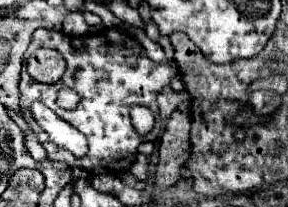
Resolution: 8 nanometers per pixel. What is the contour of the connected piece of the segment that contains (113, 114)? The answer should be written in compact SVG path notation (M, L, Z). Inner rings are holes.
M107 28L97 34L85 34L85 36L69 36L65 32L55 30L37 30L37 34L31 40L31 48L55 48L59 50L67 60L67 72L65 80L59 84L41 84L33 78L21 78L19 90L21 90L21 110L23 118L31 126L31 130L37 134L39 142L47 150L49 160L59 160L69 164L71 168L85 168L93 174L113 174L119 176L125 172L137 158L137 148L143 142L143 136L137 134L137 130L131 124L129 110L135 104L147 106L155 116L155 128L149 132L149 140L157 140L163 128L163 122L159 118L157 108L157 94L171 84L171 78L179 74L177 66L171 62L153 62L147 58L141 44L137 44L135 38L129 34L121 34L119 28ZM61 88L75 88L75 92L81 96L79 104L73 110L63 110L57 106L57 94ZM29 102L41 102L49 106L57 116L73 124L77 130L81 130L87 136L89 142L89 154L85 160L75 160L73 154L57 148L49 136L33 122L33 116L29 116Z

